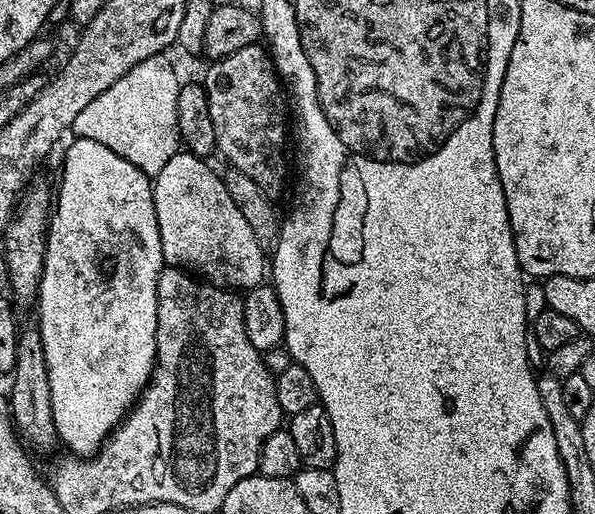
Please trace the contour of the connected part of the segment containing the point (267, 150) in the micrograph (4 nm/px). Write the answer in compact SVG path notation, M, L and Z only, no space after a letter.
M254 43L242 50L234 50L234 54L229 56L213 59L211 63L208 73L202 77L202 83L210 102L210 122L214 122L216 152L224 155L235 171L250 178L265 196L277 198L283 194L284 183L288 180L288 152L284 149L288 144L288 108L284 105L282 77L276 71L269 49Z

